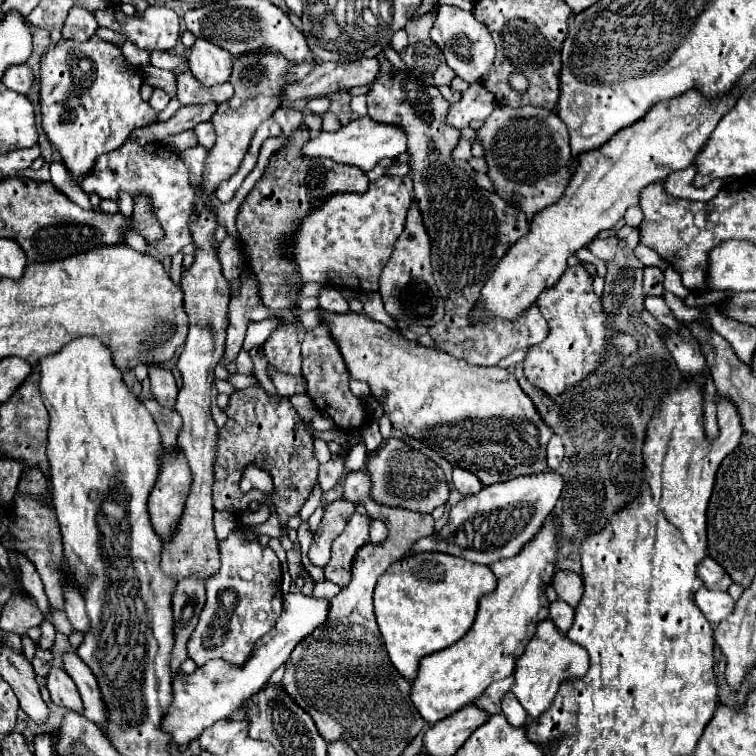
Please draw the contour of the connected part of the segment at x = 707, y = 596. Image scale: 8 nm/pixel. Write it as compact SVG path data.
M702 587L696 591L694 601L706 615L710 625L718 625L734 611L734 599L728 595L728 591L708 591L706 587Z

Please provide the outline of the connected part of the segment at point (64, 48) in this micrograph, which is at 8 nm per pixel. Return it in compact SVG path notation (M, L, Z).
M96 35L88 39L88 43L76 43L62 39L56 47L52 47L42 57L40 67L40 111L42 111L42 127L50 139L50 143L56 147L56 151L62 157L64 167L72 175L74 183L82 183L86 175L94 171L98 155L104 155L108 151L114 151L120 147L128 135L138 129L156 123L158 113L140 97L142 87L142 75L138 67L132 67L120 47L106 43L98 39Z

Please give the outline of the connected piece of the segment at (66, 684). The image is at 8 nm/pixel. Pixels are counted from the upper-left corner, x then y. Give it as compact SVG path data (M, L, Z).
M52 669L46 681L48 681L48 691L50 691L50 697L52 697L52 703L66 707L70 711L76 711L80 715L84 713L76 685L72 683L70 675L64 669Z

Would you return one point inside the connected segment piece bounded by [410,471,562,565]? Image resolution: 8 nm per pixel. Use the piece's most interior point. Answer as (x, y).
(498, 522)

